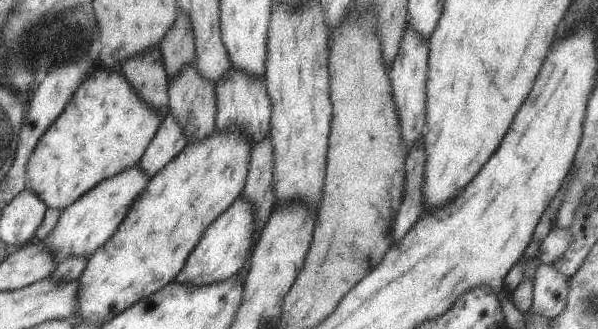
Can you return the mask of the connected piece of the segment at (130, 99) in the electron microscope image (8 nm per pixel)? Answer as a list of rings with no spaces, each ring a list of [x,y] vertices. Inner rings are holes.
[[[96,66],[36,143],[25,166],[27,186],[46,208],[62,212],[104,179],[137,165],[163,117],[137,97],[118,69]]]

